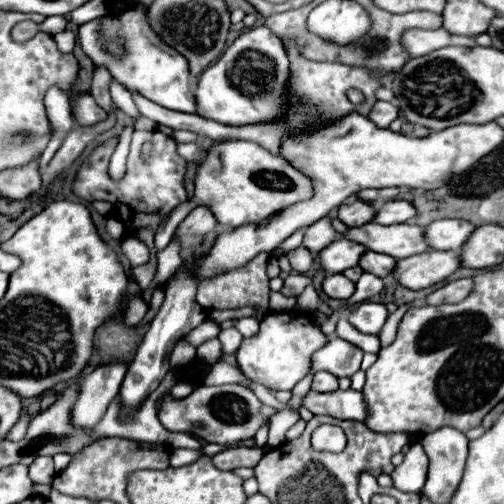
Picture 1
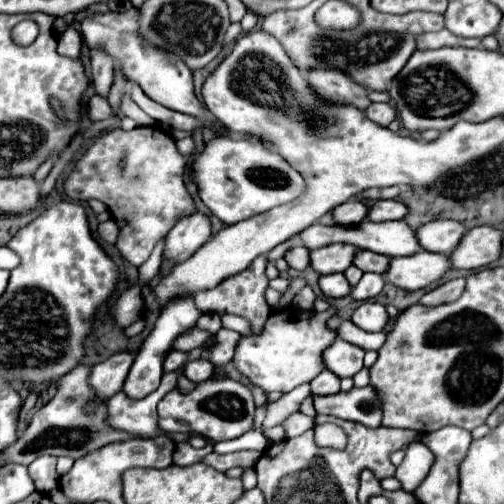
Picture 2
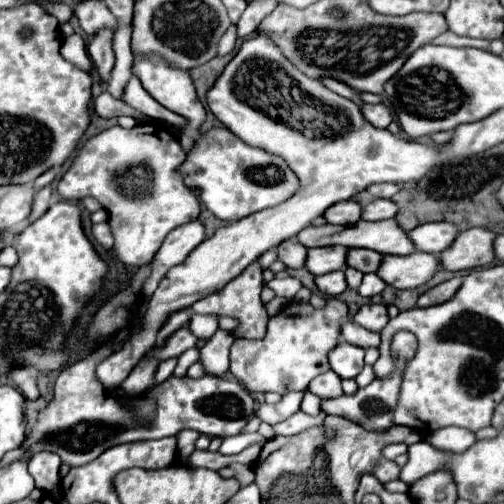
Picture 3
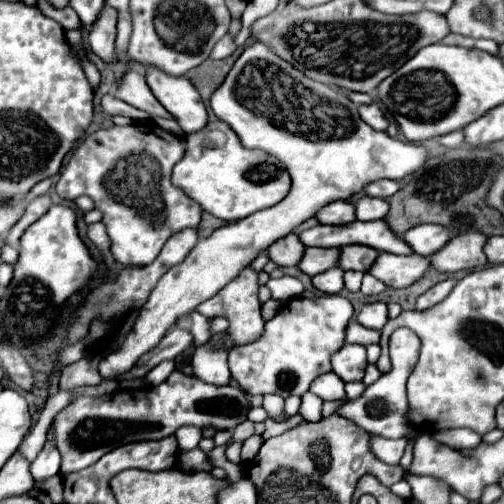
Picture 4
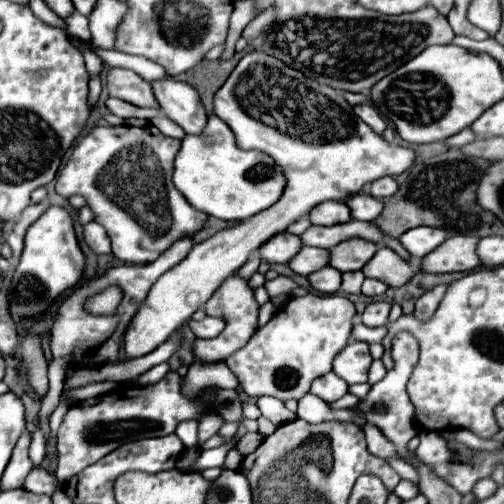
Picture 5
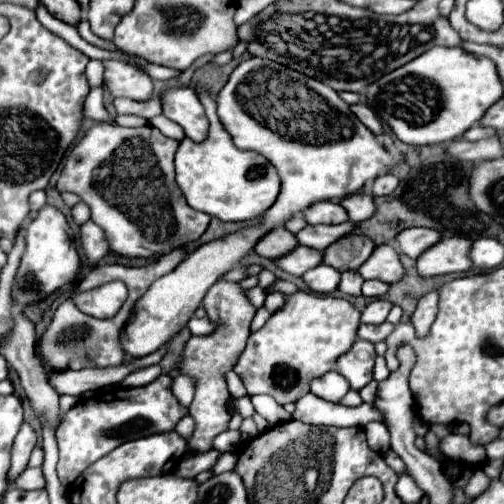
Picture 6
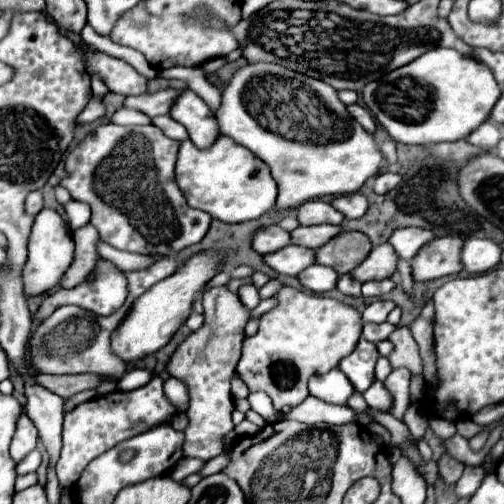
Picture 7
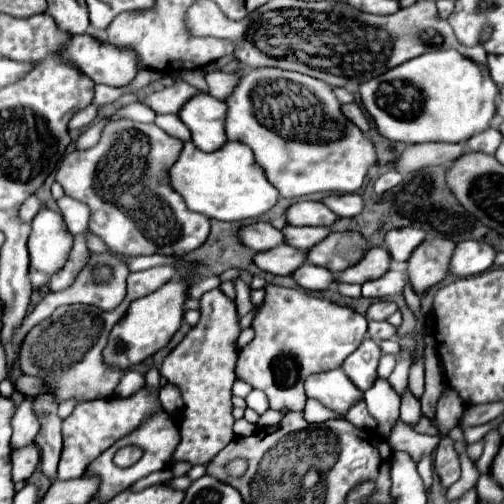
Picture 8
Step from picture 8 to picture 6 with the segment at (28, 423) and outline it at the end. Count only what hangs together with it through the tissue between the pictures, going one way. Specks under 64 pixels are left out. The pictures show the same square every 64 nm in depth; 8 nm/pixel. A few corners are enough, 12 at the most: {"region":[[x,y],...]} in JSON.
{"region":[[24,424],[12,446],[10,484],[26,470],[36,432]]}

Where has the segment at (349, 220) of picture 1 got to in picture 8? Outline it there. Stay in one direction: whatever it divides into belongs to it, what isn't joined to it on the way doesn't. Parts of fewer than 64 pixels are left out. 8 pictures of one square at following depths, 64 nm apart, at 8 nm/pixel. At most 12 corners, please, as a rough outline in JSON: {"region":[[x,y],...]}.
{"region":[[322,202],[288,208],[292,226],[330,226],[338,216]]}

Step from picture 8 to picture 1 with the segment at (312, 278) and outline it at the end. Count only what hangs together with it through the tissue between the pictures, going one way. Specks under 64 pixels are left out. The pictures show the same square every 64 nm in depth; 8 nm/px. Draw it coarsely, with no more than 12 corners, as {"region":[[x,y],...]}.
{"region":[[330,274],[324,292],[330,298],[348,300],[356,284],[344,274]]}

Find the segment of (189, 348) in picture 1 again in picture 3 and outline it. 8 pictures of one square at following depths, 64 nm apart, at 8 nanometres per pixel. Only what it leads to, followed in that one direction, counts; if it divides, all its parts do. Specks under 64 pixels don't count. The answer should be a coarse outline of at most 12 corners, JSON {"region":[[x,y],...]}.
{"region":[[168,358],[156,370],[156,382],[172,376],[178,358]]}

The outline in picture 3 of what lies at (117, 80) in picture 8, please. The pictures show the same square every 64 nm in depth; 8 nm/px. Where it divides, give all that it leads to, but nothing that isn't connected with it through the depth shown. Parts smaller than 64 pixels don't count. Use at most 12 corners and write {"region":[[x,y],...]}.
{"region":[[132,76],[124,102],[134,110],[176,128],[186,118],[164,108]]}

